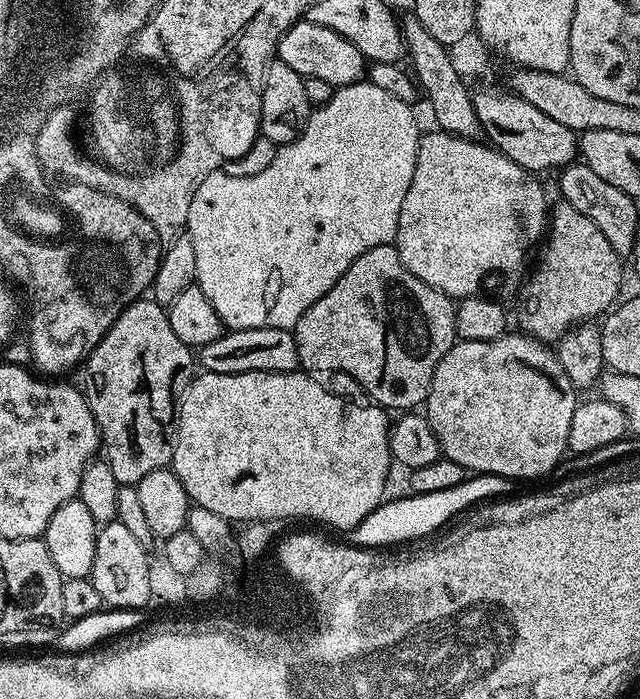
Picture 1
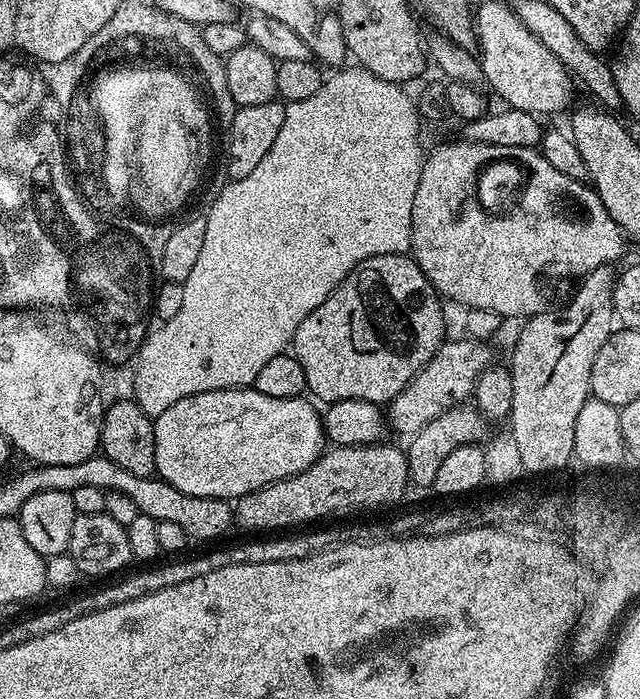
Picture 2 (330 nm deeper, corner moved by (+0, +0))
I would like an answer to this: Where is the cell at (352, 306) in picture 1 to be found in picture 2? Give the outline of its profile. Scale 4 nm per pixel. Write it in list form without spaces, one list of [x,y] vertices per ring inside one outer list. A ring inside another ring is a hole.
[[[395,252],[394,254],[371,256],[363,260],[332,291],[330,298],[326,298],[326,302],[322,302],[322,306],[318,306],[310,314],[306,314],[306,318],[302,318],[302,326],[298,326],[298,330],[294,334],[290,352],[302,366],[302,374],[306,374],[307,391],[309,393],[313,392],[311,395],[317,401],[324,400],[323,403],[325,405],[330,405],[339,400],[365,400],[371,404],[384,406],[392,401],[424,369],[426,362],[430,362],[430,358],[434,358],[434,354],[440,349],[445,339],[442,300],[436,291],[436,287],[428,281],[426,274],[416,265],[415,259],[411,255]]]

